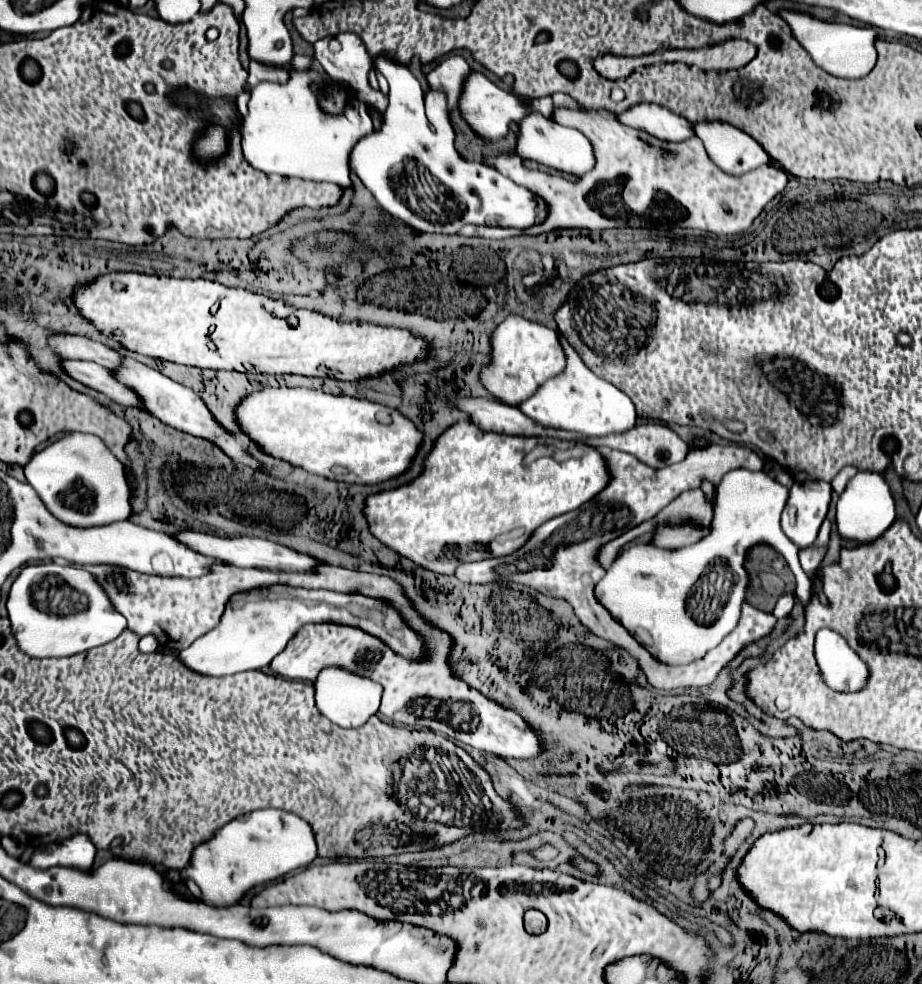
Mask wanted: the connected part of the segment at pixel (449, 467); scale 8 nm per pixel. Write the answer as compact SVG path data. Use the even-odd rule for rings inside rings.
M470 420L452 424L436 438L420 476L400 488L366 498L364 516L372 536L440 576L452 574L464 562L514 554L538 526L580 508L610 480L606 462L586 444L560 444L580 448L582 456L568 460L544 456L524 466L522 458L532 452L532 444L536 440L526 436L482 432Z

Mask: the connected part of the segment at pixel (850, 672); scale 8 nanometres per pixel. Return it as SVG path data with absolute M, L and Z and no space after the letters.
M824 628L816 634L816 660L824 682L834 690L854 692L866 684L868 666L864 666L862 658L832 630Z

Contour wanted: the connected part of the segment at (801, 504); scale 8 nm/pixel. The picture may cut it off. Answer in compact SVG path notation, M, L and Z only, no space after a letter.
M822 480L794 482L782 512L782 530L798 546L808 548L818 536L832 498L832 486Z

